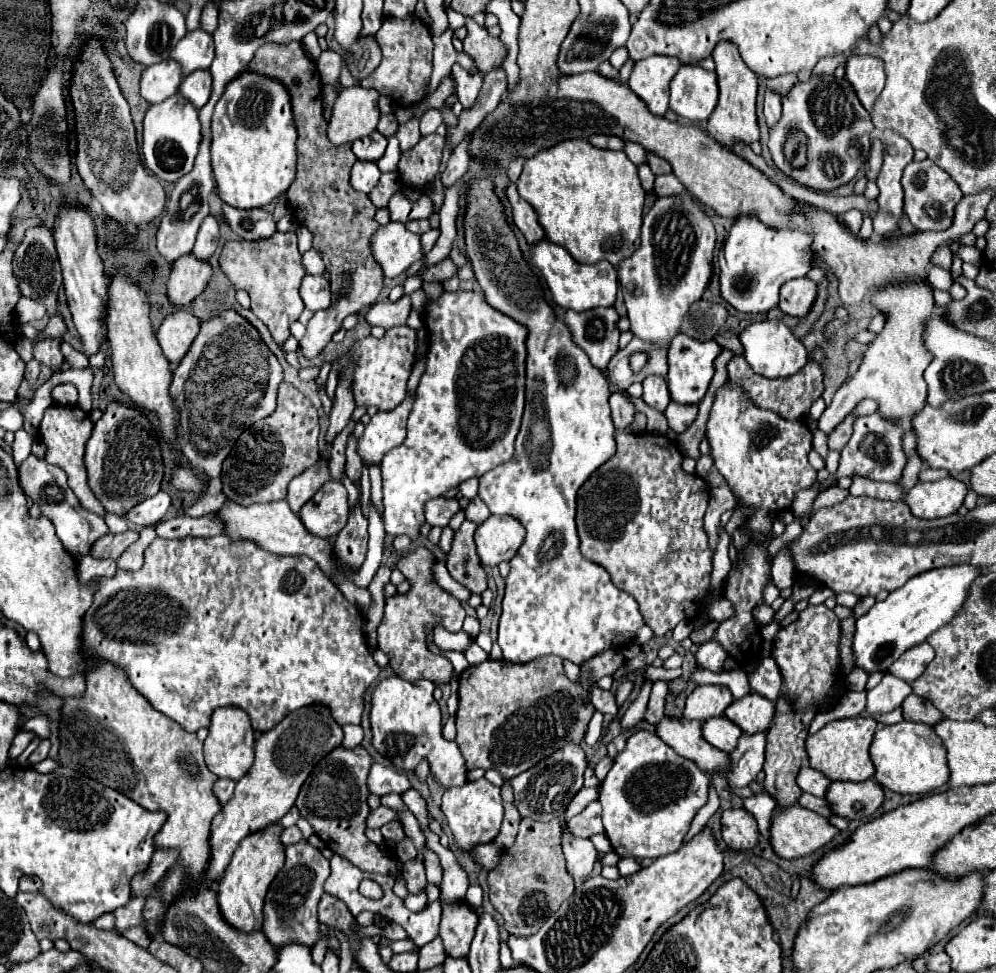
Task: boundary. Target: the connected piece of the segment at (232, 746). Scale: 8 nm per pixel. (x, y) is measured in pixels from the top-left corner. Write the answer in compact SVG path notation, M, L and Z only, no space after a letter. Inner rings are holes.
M221 707L211 717L209 737L205 739L205 763L211 773L231 781L239 781L253 765L253 743L255 731L251 727L249 715L239 707Z

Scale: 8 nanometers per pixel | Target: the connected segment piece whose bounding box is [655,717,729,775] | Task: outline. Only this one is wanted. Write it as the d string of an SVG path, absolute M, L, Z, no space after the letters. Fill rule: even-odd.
M663 717L655 725L655 733L663 743L673 747L681 757L691 759L701 767L703 771L719 771L723 775L725 767L729 765L729 755L711 747L703 735L701 735L701 723L699 721L687 721L687 719L675 719L675 717Z

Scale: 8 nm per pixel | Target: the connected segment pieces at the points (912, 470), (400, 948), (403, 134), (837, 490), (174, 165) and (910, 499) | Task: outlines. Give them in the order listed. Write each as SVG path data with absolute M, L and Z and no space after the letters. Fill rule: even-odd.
M915 453L913 457L909 457L909 463L903 471L903 477L901 477L901 489L903 489L903 495L919 481L919 471L923 467L923 459L919 459L919 455Z
M383 939L383 943L389 945L393 949L393 953L413 953L413 951L417 951L415 943L409 941L409 939L403 939L403 941L387 941L387 939Z
M413 117L411 121L399 125L399 129L397 129L395 135L397 135L397 139L399 139L401 151L408 151L417 144L417 139L421 139L421 133L419 133L419 119Z
M837 485L827 487L823 493L819 493L819 495L815 497L813 507L811 507L811 513L815 513L815 511L817 511L817 509L821 509L821 507L837 505L837 503L841 503L847 495L849 495L849 491L845 491L845 489L841 489L841 487L837 487Z
M181 93L165 99L163 103L151 105L143 119L143 157L149 171L161 181L175 183L181 175L193 169L193 159L197 157L201 143L201 123L199 111Z
M945 477L929 483L919 481L905 495L905 503L909 505L911 513L919 519L939 519L957 513L957 509L963 505L965 495L965 483L953 477Z

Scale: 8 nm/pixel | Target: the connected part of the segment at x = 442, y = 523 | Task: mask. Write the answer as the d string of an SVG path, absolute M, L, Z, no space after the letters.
M429 499L425 503L425 521L429 525L439 525L439 527L447 527L449 519L459 511L459 503L457 499Z

